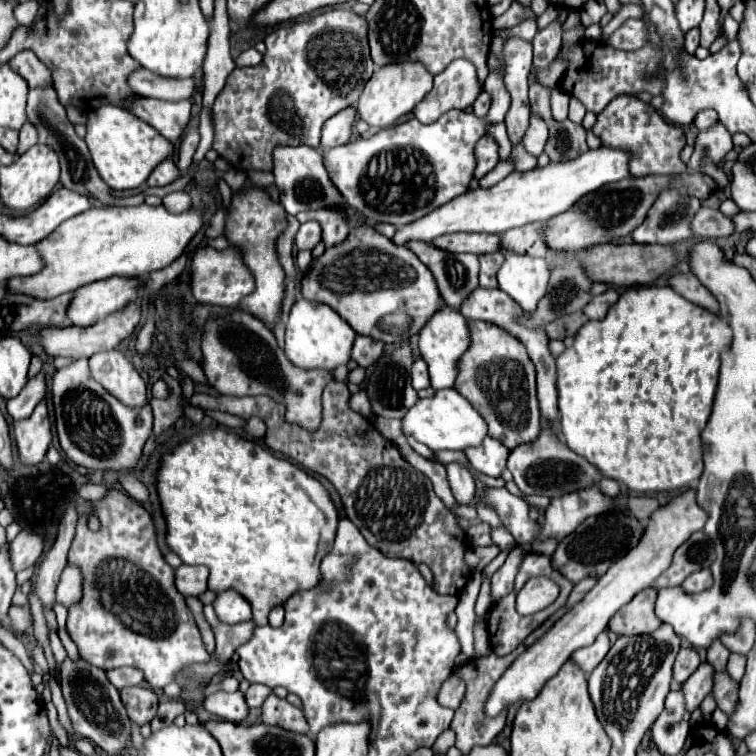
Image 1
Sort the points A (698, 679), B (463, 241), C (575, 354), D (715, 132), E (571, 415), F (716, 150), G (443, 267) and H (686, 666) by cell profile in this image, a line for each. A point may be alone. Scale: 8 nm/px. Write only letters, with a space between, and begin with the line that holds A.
A
B
C E
D F
G
H

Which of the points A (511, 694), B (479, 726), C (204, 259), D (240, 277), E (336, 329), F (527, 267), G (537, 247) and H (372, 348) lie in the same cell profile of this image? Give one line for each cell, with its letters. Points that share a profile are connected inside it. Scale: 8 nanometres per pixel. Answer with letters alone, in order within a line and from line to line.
A
B
C D
E
F
G
H

